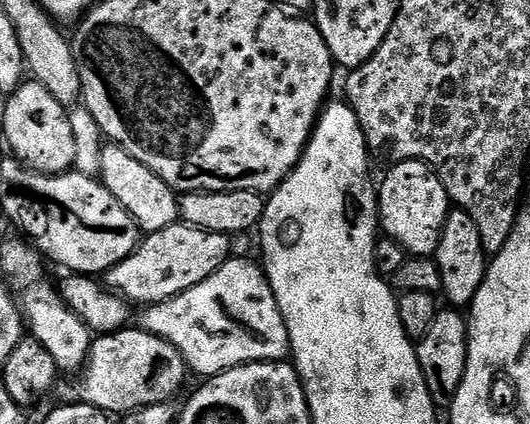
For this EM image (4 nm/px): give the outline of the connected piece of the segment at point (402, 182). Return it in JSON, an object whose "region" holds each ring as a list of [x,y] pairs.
{"region":[[[408,159],[406,163],[399,163],[393,166],[390,166],[388,168],[389,172],[386,173],[385,175],[385,180],[382,181],[380,180],[379,183],[379,227],[382,232],[388,238],[394,239],[394,241],[397,242],[397,244],[400,245],[400,247],[404,247],[406,252],[410,256],[415,256],[415,255],[428,255],[430,257],[436,256],[437,254],[437,246],[439,245],[439,241],[441,240],[441,234],[443,233],[443,225],[445,224],[445,218],[449,215],[449,212],[451,210],[451,204],[449,202],[449,194],[445,192],[443,189],[443,185],[439,181],[439,177],[437,174],[435,174],[432,169],[429,168],[428,165],[425,163],[421,162],[419,159]]]}

